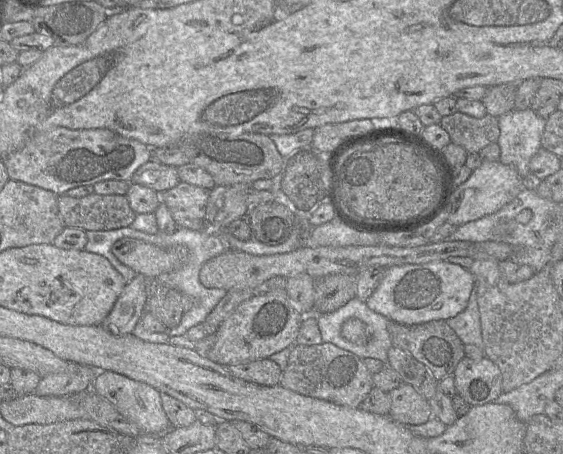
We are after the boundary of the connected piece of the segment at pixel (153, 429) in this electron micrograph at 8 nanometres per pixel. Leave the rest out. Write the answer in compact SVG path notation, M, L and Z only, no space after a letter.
M97 371L91 389L108 400L126 419L135 423L142 433L163 434L171 428L170 421L162 408L160 392L144 382L112 371Z

